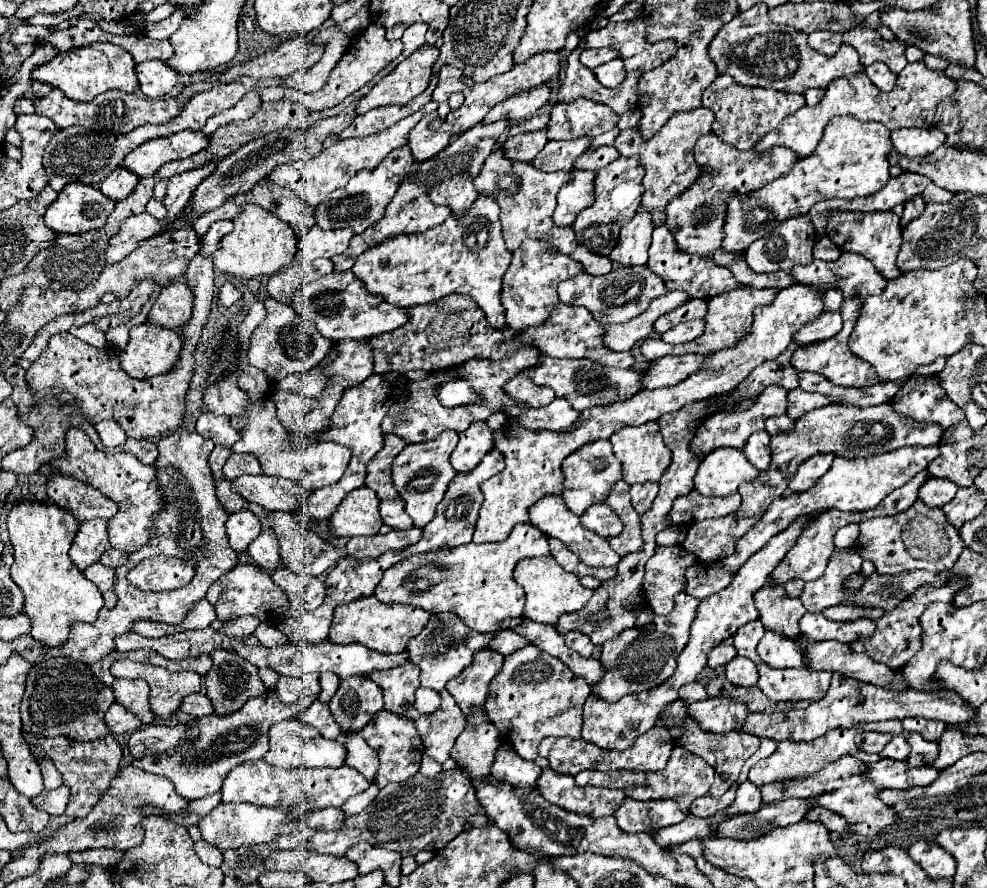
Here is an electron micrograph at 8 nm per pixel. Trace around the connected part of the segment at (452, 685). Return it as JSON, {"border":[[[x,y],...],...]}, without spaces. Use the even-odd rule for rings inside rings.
{"border":[[[492,650],[474,652],[474,660],[458,676],[448,680],[446,690],[454,696],[462,712],[468,716],[472,706],[484,706],[490,680],[500,672],[504,656]]]}

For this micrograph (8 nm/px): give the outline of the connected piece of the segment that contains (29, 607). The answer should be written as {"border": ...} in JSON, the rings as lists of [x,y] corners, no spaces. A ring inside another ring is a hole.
{"border":[[[22,498],[8,512],[8,534],[14,548],[12,580],[24,592],[24,612],[32,620],[32,638],[46,646],[60,646],[68,640],[70,624],[76,620],[94,622],[104,600],[100,590],[84,578],[68,556],[78,532],[78,520],[64,508]]]}

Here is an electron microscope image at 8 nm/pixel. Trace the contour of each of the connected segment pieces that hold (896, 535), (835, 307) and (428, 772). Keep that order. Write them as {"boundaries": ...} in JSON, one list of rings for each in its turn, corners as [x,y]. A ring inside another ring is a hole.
{"boundaries":[[[[916,502],[912,508],[896,516],[870,518],[862,522],[860,538],[854,544],[854,550],[864,560],[872,560],[880,574],[900,574],[908,570],[930,570],[934,574],[940,574],[954,566],[962,548],[964,542],[960,540],[958,530],[948,524],[944,510],[928,508],[924,502]]],[[[828,290],[823,296],[824,308],[830,312],[838,312],[840,304],[842,304],[842,296],[840,290]]],[[[424,754],[424,758],[422,758],[422,768],[420,768],[420,772],[424,774],[424,776],[428,776],[428,778],[432,778],[432,780],[436,780],[438,776],[440,776],[440,772],[442,772],[442,766],[440,764],[436,764],[436,760],[432,760],[428,754]]]]}

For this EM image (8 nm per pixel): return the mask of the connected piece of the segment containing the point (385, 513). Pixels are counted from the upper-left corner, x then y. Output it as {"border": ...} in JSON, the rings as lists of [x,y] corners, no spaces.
{"border":[[[400,498],[396,500],[382,500],[380,502],[380,516],[384,524],[396,528],[396,530],[406,530],[412,528],[412,520],[404,510],[404,502]]]}

